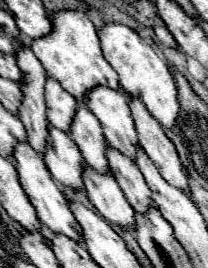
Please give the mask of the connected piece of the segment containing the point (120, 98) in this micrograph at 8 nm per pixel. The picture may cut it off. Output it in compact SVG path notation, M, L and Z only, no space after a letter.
M95 86L87 90L85 106L95 114L95 118L103 126L107 144L111 148L117 148L121 154L135 158L135 148L139 144L125 94L107 86Z

